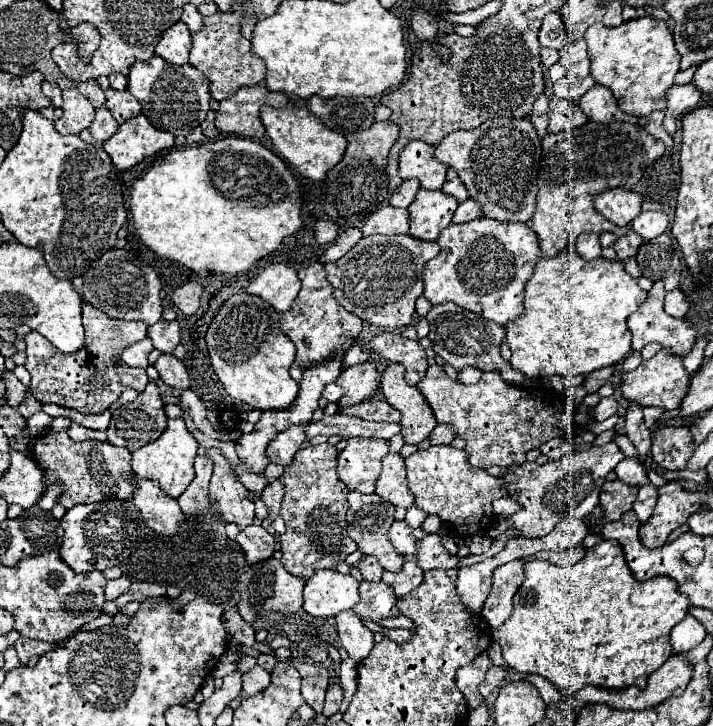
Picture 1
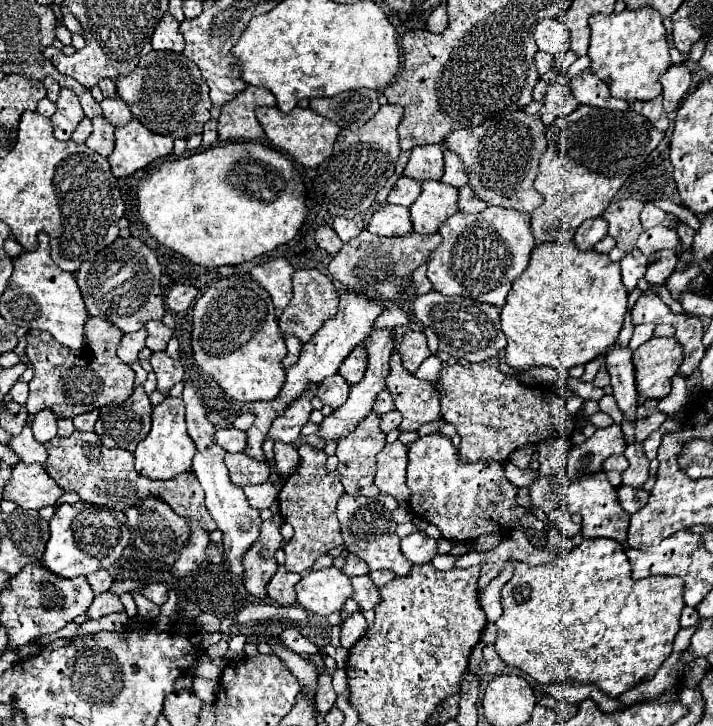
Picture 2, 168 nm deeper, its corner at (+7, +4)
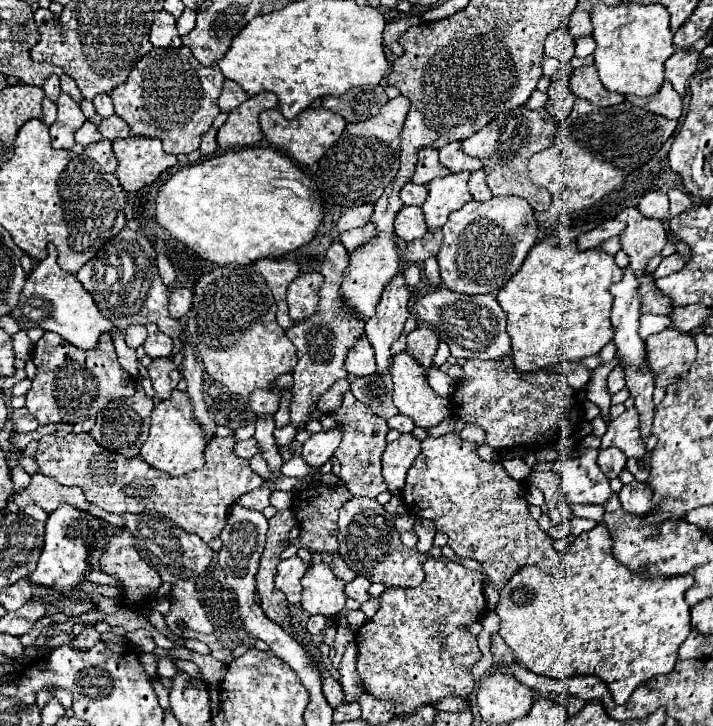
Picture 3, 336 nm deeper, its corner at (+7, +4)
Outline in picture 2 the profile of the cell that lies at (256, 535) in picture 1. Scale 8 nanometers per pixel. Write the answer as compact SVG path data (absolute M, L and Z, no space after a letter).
M264 521L256 543L248 547L248 551L244 553L244 559L242 559L244 587L256 597L266 597L264 587L278 569L274 553L280 547L280 543L282 543L280 525Z

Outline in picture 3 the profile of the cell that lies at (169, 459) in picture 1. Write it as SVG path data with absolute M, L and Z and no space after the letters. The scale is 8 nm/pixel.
M174 389L170 399L160 401L154 411L152 411L152 425L150 425L150 435L142 445L140 455L144 457L146 463L152 467L166 471L170 475L186 475L194 469L200 469L204 465L204 447L206 447L206 431L202 425L192 417L192 403L186 391Z

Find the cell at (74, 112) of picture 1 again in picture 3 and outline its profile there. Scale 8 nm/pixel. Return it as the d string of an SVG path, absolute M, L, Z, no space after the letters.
M62 93L58 97L56 105L58 105L58 117L56 117L54 125L50 127L52 147L56 147L56 149L72 149L74 133L84 125L86 117L82 115L78 103L68 93Z

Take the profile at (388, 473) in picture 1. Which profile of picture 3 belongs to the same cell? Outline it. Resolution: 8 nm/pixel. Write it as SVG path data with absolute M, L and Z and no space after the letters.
M402 433L396 441L388 443L382 455L382 475L392 495L402 491L406 473L418 455L420 455L420 441L414 439L410 433Z

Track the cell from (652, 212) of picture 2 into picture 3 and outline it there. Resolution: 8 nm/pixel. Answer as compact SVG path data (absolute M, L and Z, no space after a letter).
M650 191L640 199L638 209L648 219L666 221L668 219L668 195L662 191Z

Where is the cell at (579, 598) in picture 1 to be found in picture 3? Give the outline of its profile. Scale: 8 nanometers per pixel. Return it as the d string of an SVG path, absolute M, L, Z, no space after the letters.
M604 525L578 535L562 557L556 575L544 575L536 567L522 567L500 591L496 613L500 617L500 637L514 649L516 661L530 671L568 679L574 675L598 675L610 689L618 705L626 703L632 691L648 679L670 673L678 659L678 647L690 635L690 607L684 593L694 583L692 575L638 575L612 555L612 539Z

